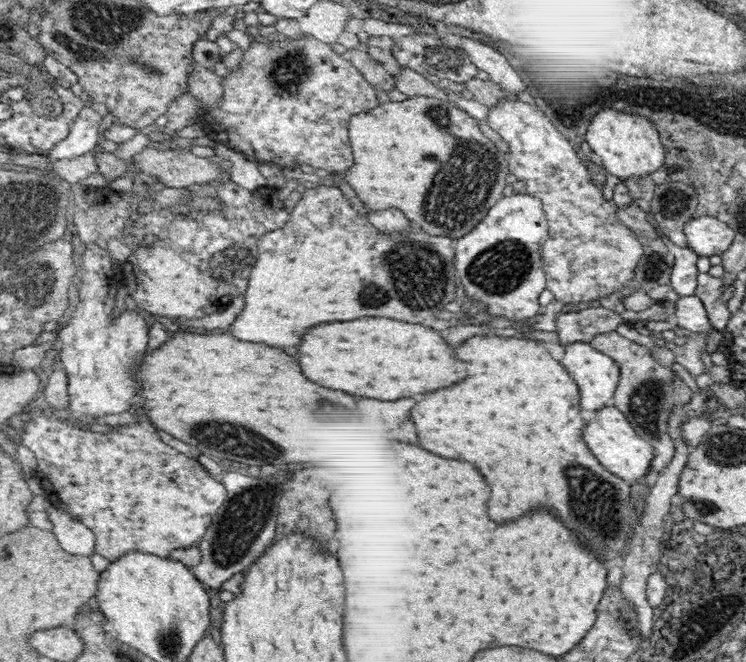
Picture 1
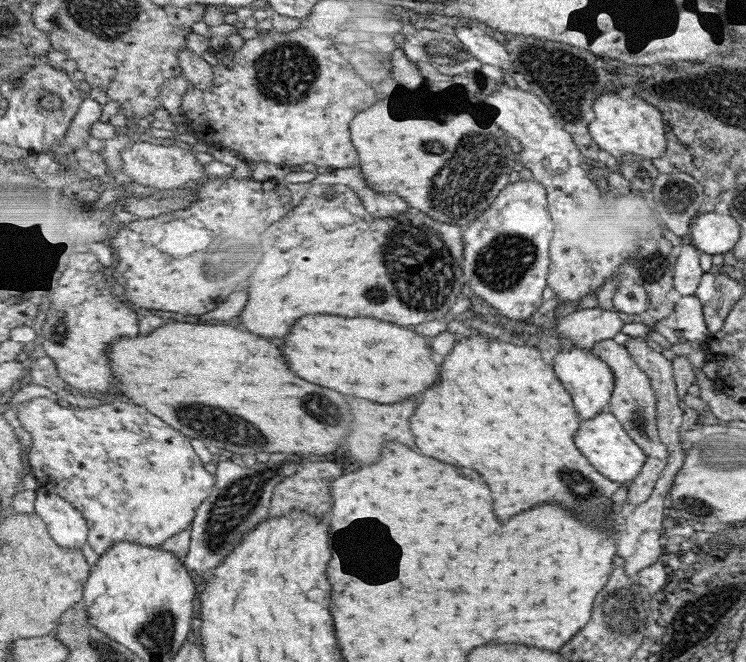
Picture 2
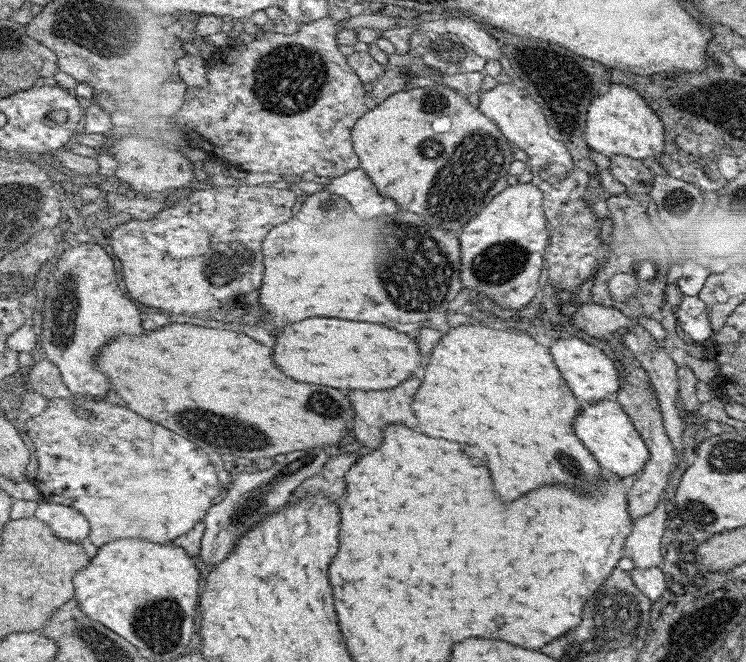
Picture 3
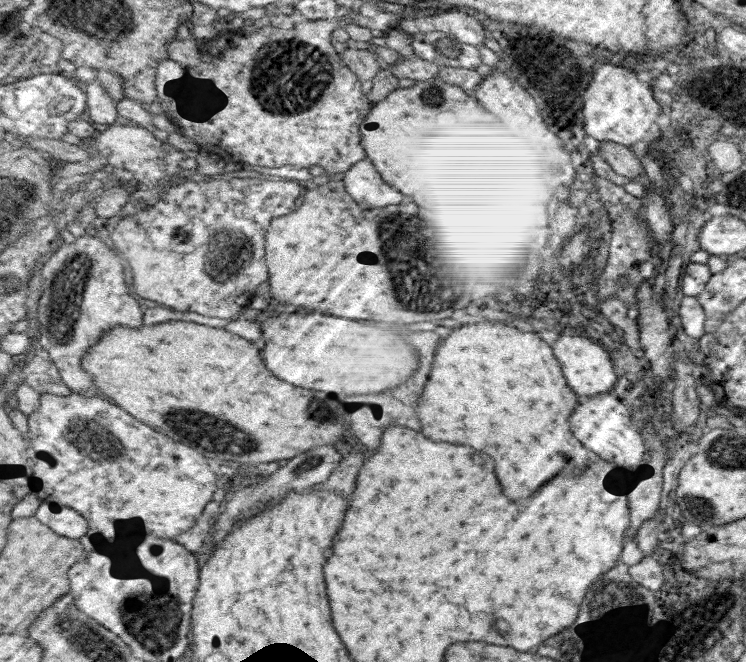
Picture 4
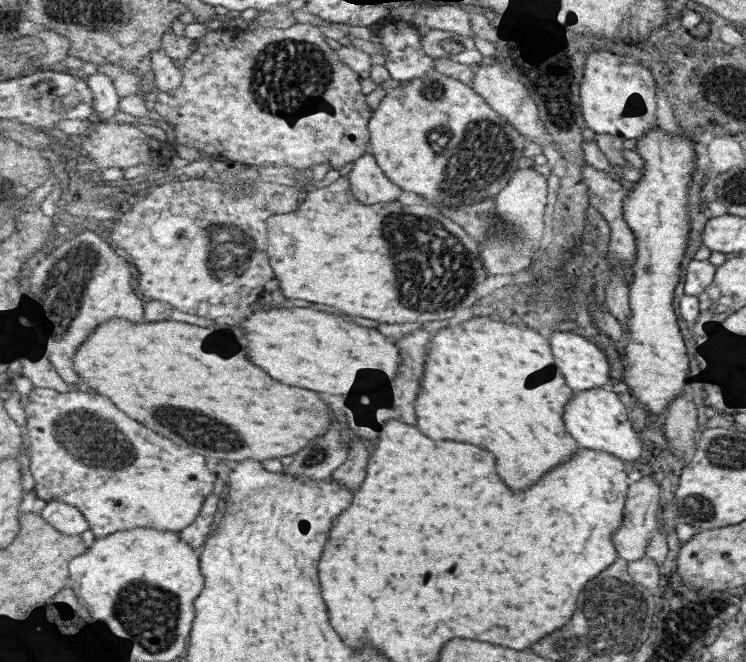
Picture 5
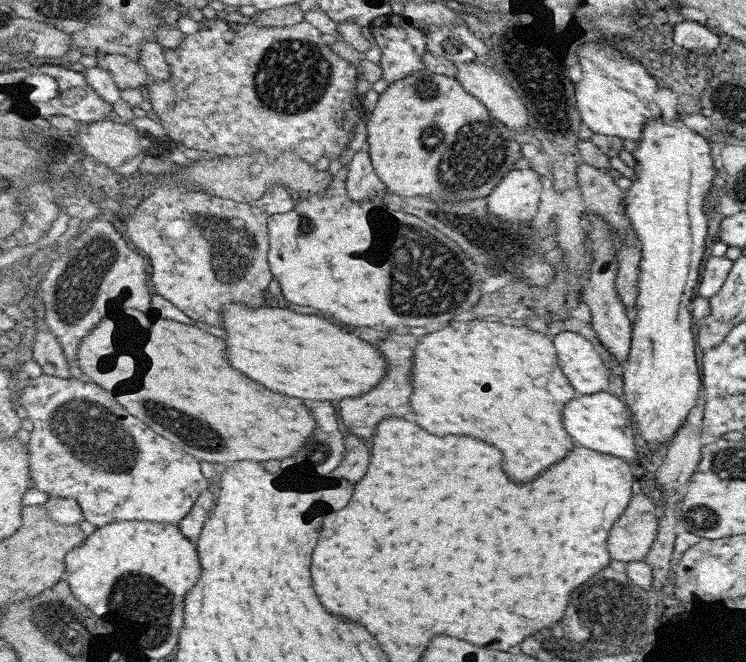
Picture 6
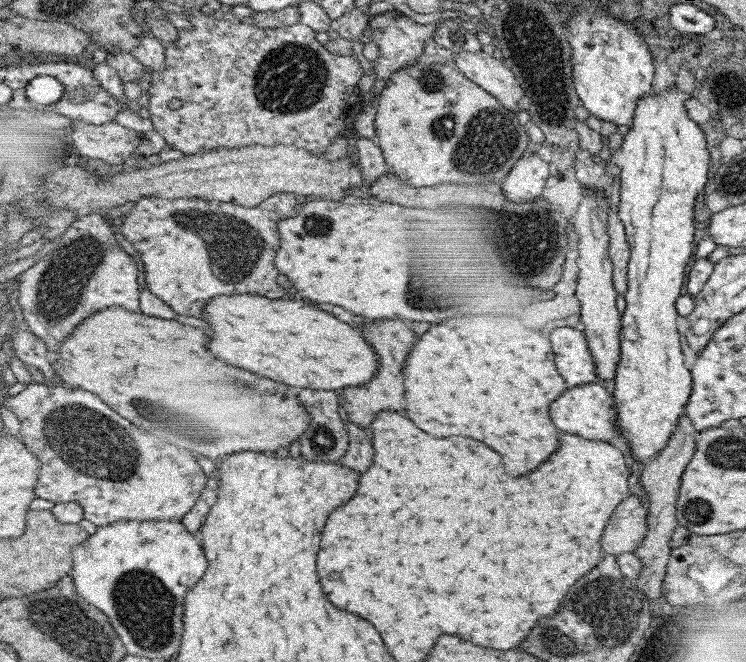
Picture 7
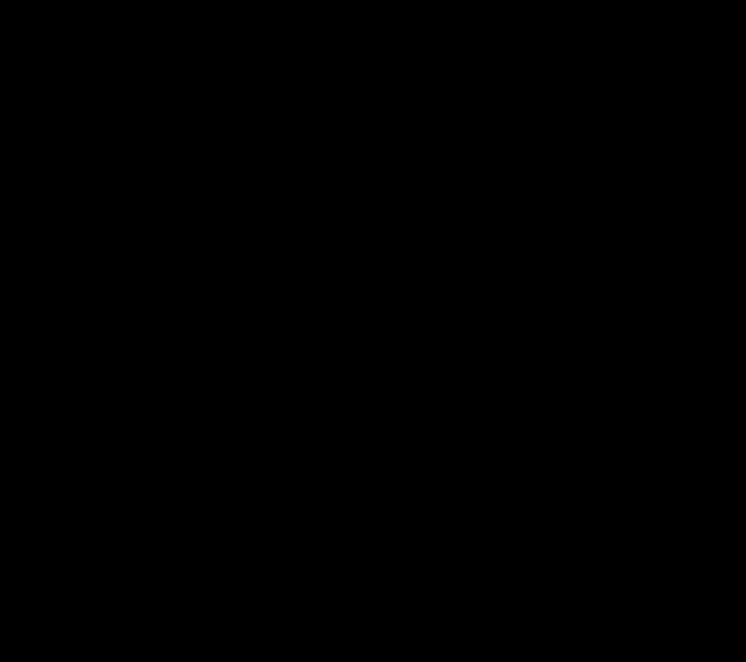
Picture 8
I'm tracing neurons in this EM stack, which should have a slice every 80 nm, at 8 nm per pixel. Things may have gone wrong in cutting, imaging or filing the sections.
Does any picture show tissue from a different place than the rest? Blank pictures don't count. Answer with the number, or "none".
none

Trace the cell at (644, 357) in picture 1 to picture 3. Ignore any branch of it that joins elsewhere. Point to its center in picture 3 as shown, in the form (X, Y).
(641, 400)

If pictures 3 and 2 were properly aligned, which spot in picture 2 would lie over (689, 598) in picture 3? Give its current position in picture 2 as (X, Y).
(688, 586)

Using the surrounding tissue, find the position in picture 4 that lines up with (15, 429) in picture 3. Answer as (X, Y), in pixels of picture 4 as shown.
(13, 431)

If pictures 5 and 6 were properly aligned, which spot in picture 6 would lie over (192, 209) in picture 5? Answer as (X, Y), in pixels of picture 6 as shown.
(197, 207)

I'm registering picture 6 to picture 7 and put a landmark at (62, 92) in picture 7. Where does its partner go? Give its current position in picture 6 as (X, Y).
(58, 90)

